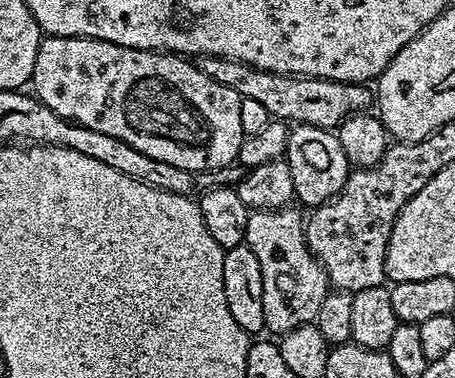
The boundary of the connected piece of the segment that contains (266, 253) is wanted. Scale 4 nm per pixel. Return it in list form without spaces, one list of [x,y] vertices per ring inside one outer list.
[[[295,207],[262,208],[248,213],[246,222],[246,238],[244,243],[254,250],[254,258],[258,258],[258,266],[262,266],[262,310],[266,314],[264,327],[270,333],[283,334],[303,324],[315,321],[318,310],[322,310],[322,302],[327,298],[330,285],[328,275],[324,273],[324,265],[312,255],[304,237],[305,217],[295,212]]]

